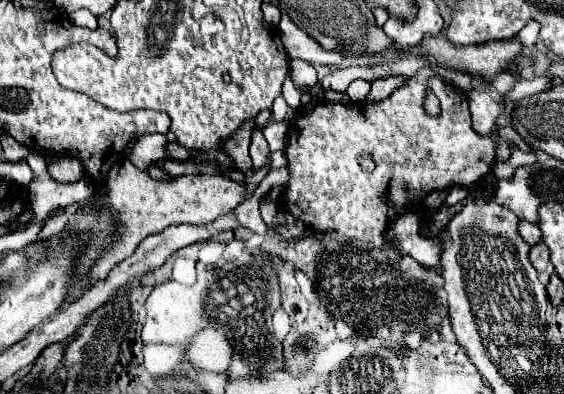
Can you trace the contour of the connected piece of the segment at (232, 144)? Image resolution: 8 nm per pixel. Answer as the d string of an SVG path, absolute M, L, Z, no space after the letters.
M247 119L243 123L243 129L239 129L239 133L231 137L231 141L227 141L227 157L231 155L235 161L235 167L243 173L247 173L247 169L253 167L251 157L249 157L249 143L251 143L253 129L255 129L255 119Z

